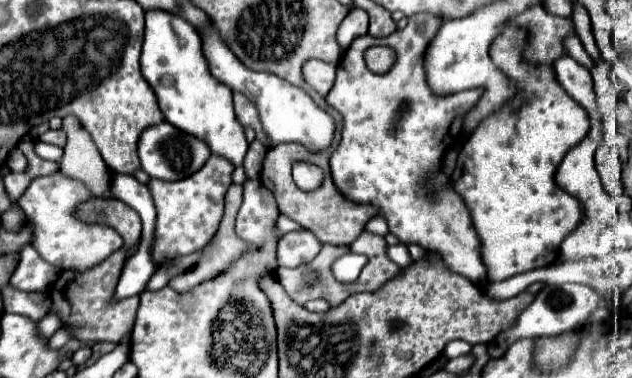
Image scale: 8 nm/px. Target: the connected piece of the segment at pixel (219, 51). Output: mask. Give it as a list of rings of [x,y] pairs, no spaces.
[[[209,22],[209,28],[205,28],[205,32],[201,34],[201,40],[203,40],[203,56],[207,60],[209,72],[219,82],[223,82],[225,86],[229,86],[235,92],[245,94],[249,100],[253,100],[257,104],[261,124],[263,124],[265,134],[271,140],[271,146],[277,146],[281,142],[297,142],[313,152],[323,150],[325,146],[327,148],[331,146],[333,136],[335,136],[335,120],[323,108],[319,108],[305,90],[285,82],[273,74],[253,72],[253,70],[245,68],[237,60],[237,56],[233,56],[233,52],[221,40],[221,36],[217,36],[217,28],[213,28],[211,22]]]

